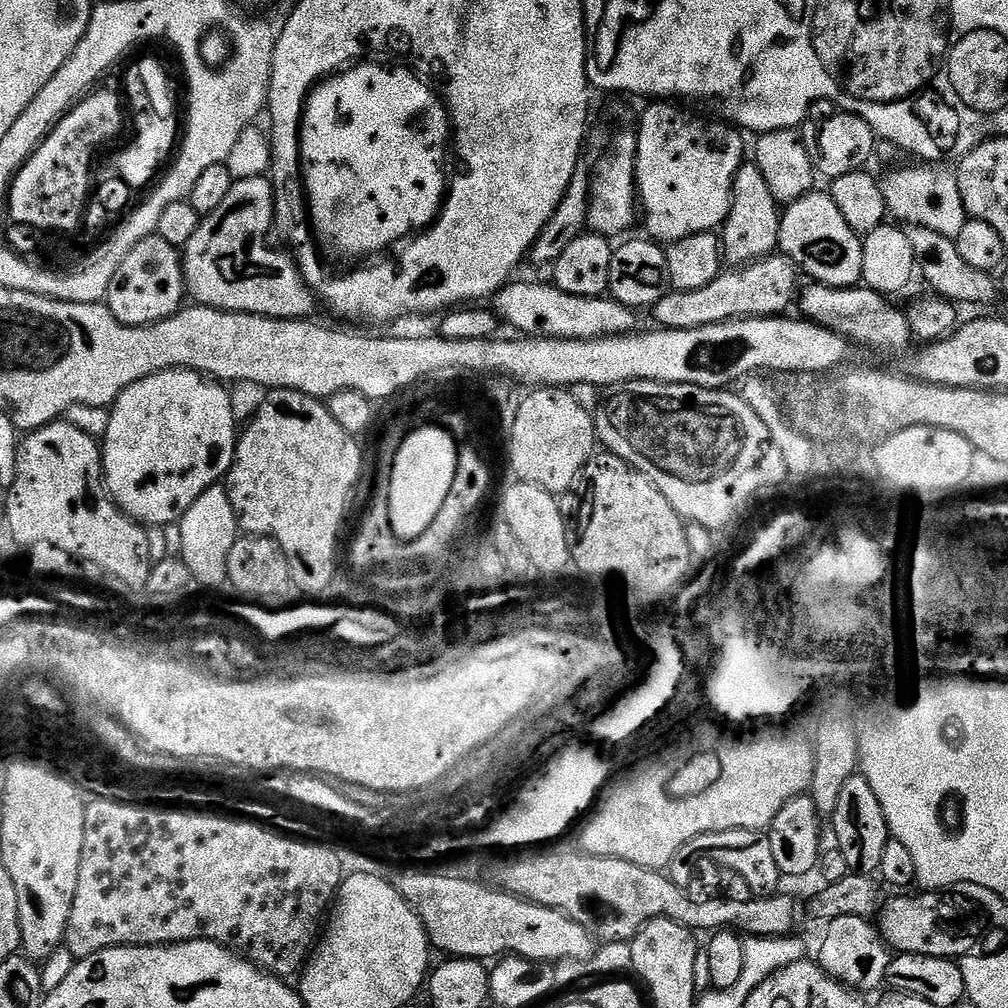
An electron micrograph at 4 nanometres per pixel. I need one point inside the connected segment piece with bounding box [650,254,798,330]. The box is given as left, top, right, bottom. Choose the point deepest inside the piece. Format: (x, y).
(767, 287)

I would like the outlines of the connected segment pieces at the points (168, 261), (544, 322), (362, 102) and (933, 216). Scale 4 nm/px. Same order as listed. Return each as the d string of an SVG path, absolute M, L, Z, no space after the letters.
M161 236L142 238L142 242L138 242L130 254L126 254L122 266L118 266L118 274L114 274L108 287L106 303L118 322L129 324L132 328L157 324L179 312L186 304L181 249L166 242L166 238Z
M509 282L496 293L494 297L494 311L501 321L504 320L512 328L517 328L517 333L523 334L528 338L547 338L550 340L600 340L604 336L627 336L635 333L636 328L636 316L637 313L633 309L628 308L624 304L620 304L617 300L611 298L605 298L604 296L576 296L575 294L566 294L566 290L558 290L556 285L551 282L545 282L545 284L516 284L517 282Z
M360 62L317 84L308 96L304 123L300 125L302 187L315 239L325 253L333 252L348 260L355 256L375 257L380 254L375 252L391 244L399 245L417 230L427 229L440 215L446 195L444 151L450 148L447 108L439 95L416 77L415 71L395 72L380 64Z
M917 165L898 168L881 177L880 189L888 213L903 225L922 226L955 241L958 234L962 234L962 226L966 226L966 222L970 219L966 206L962 202L962 190L958 190L955 171L947 172L944 168L936 168L940 166Z

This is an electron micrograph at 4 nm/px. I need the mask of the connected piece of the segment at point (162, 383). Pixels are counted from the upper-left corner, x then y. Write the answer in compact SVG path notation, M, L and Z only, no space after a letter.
M173 370L159 372L150 378L142 378L120 391L120 396L110 406L110 426L106 426L106 434L102 437L102 459L104 462L104 486L113 502L122 509L127 516L138 524L153 526L152 524L175 525L194 506L194 502L208 488L219 485L232 469L232 459L236 456L236 441L238 439L238 424L236 428L236 412L232 409L232 400L223 383L217 382L201 373L187 370Z

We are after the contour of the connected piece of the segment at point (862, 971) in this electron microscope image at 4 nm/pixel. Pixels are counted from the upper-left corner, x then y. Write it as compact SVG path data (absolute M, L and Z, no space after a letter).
M839 917L827 925L828 933L820 944L818 963L847 988L855 988L861 994L869 994L875 988L883 989L888 978L888 967L892 964L893 953L880 929L871 919L862 917Z

